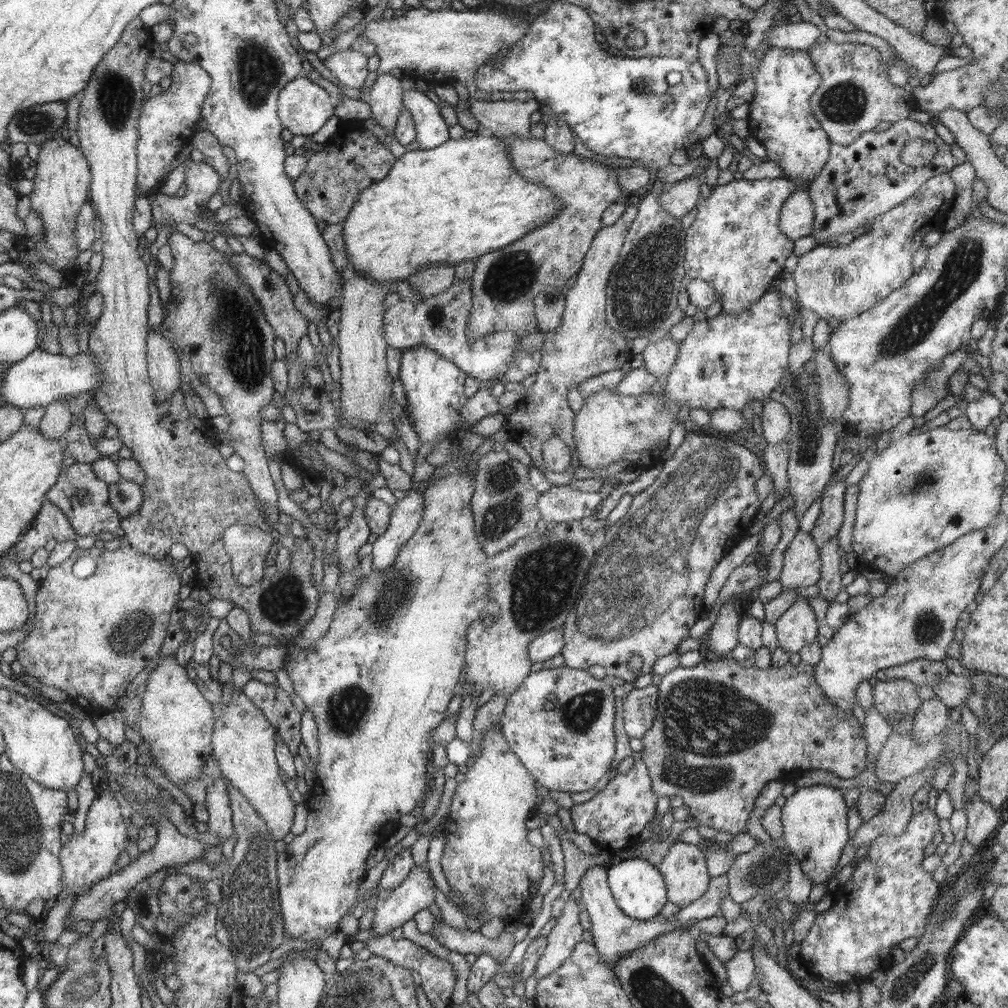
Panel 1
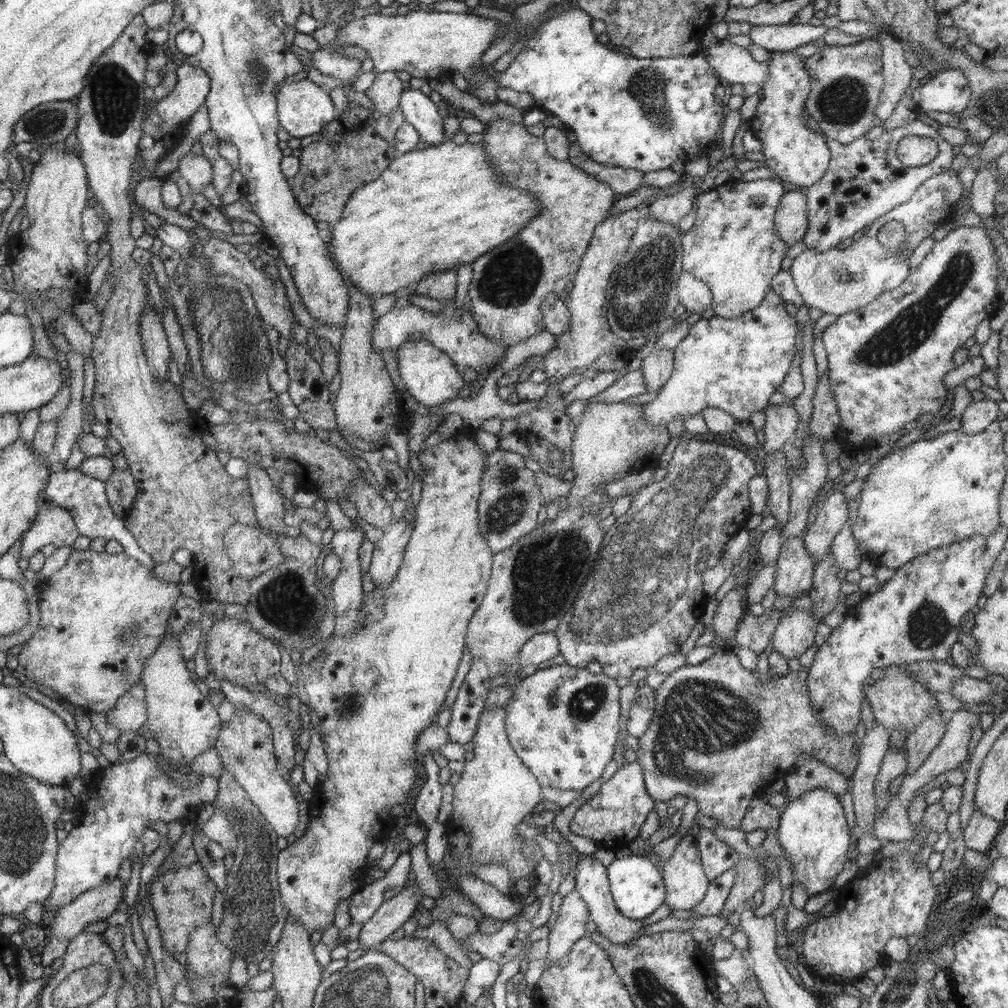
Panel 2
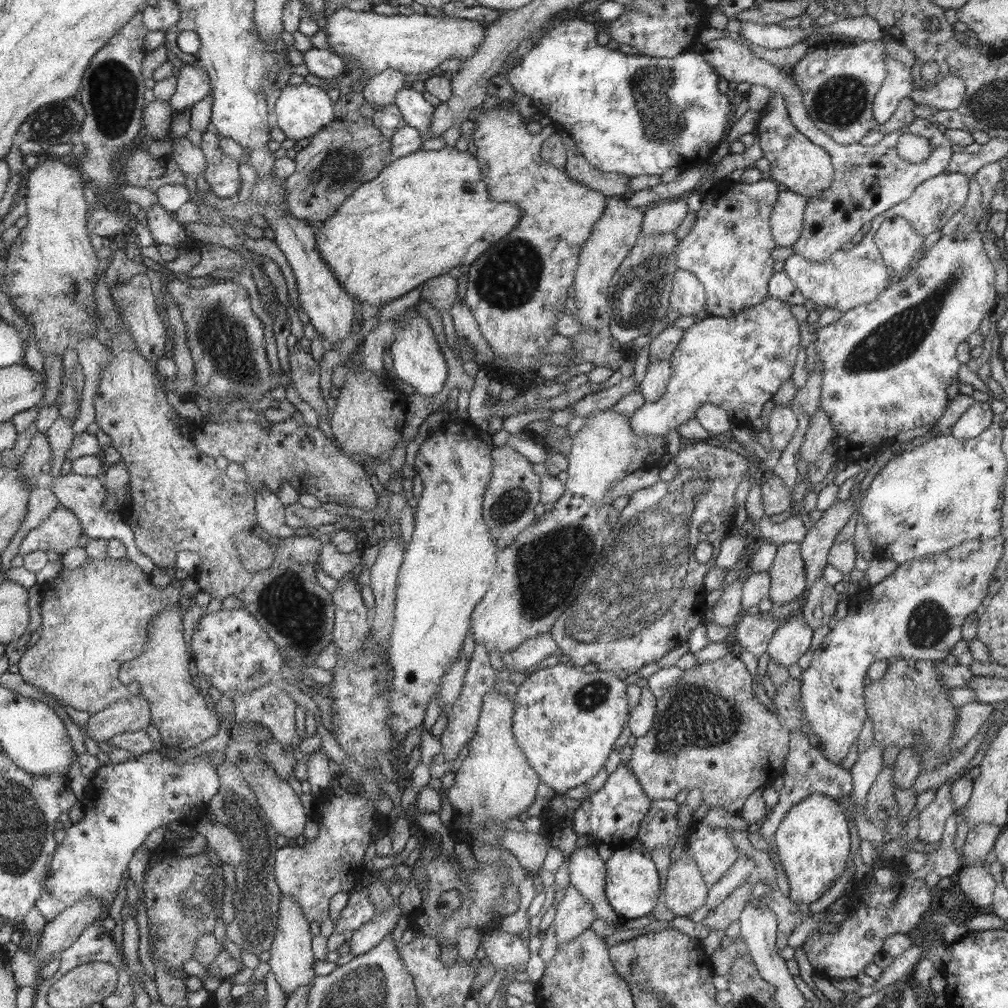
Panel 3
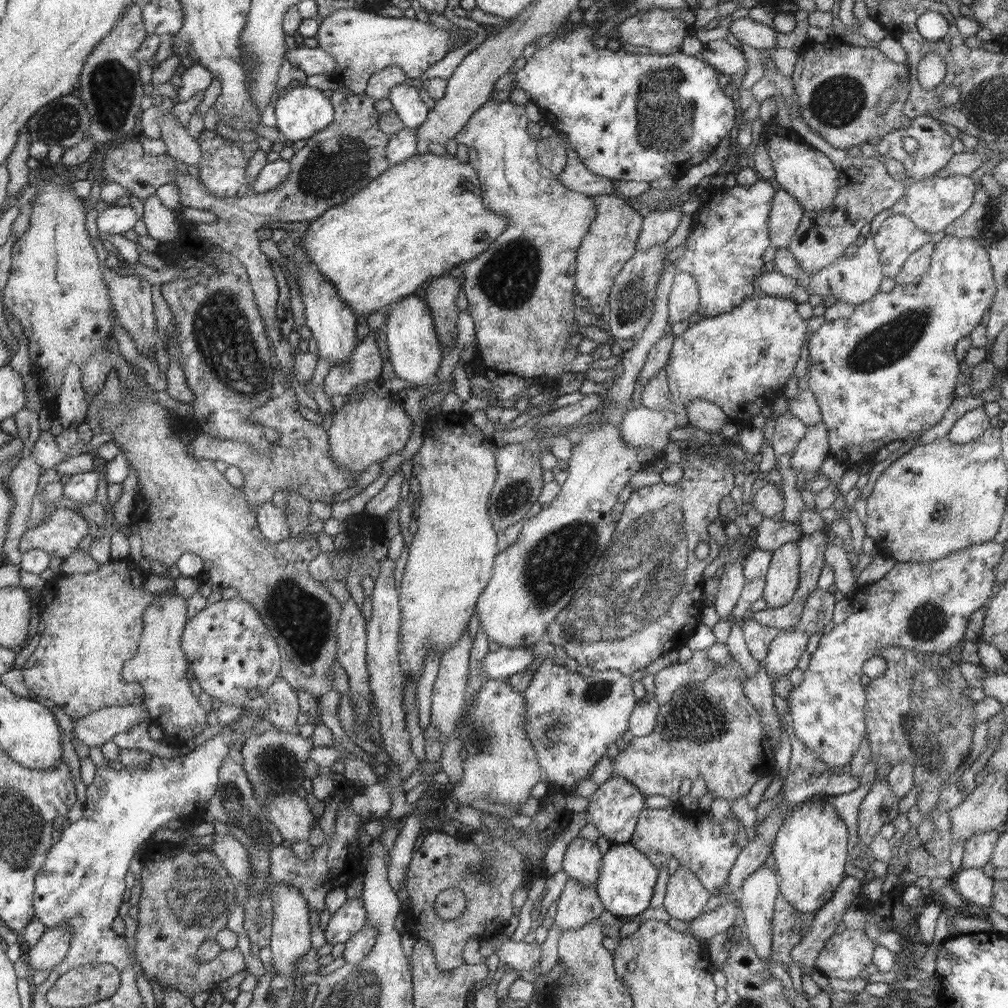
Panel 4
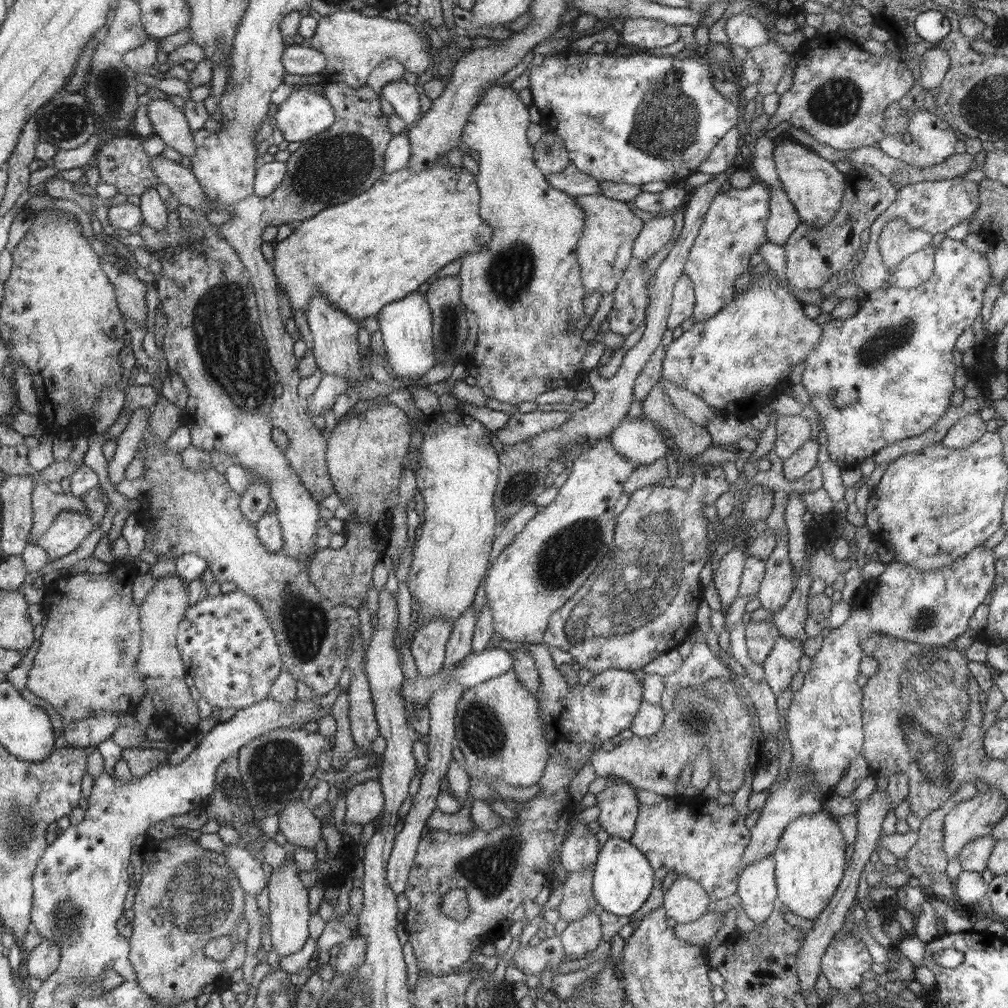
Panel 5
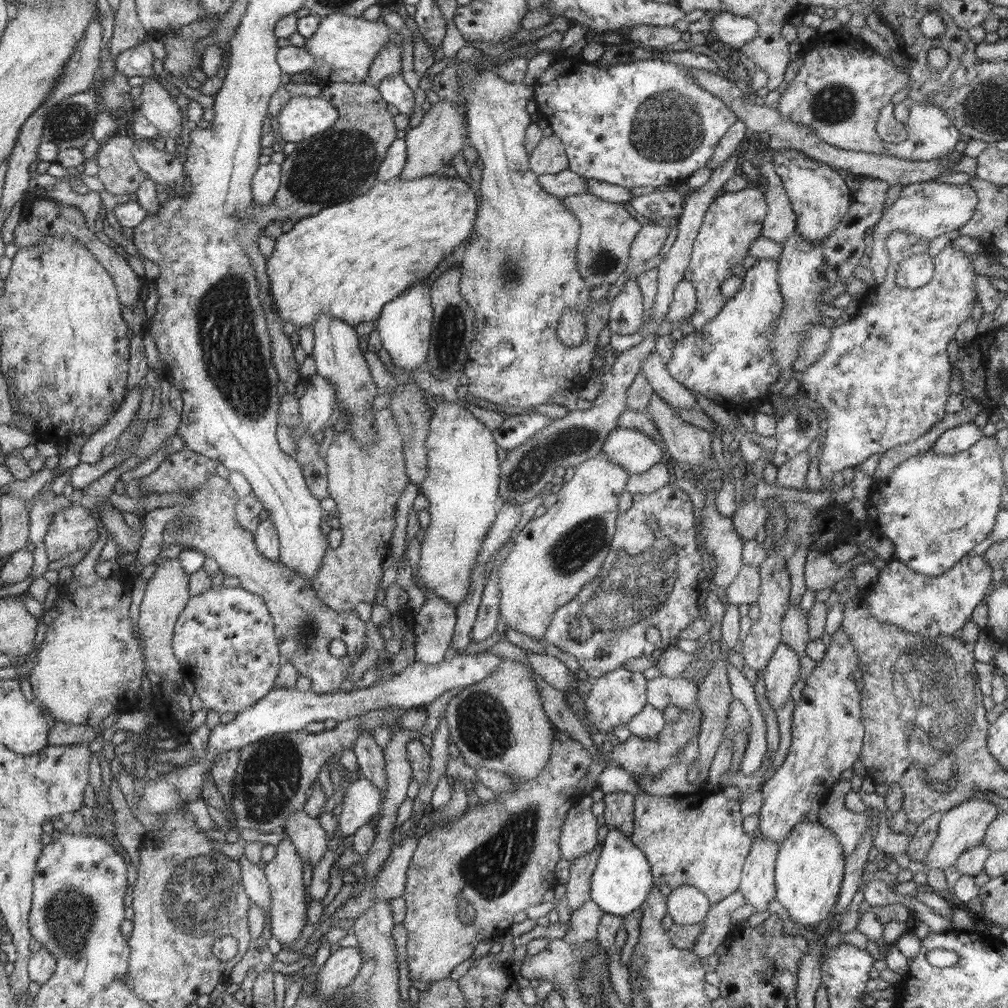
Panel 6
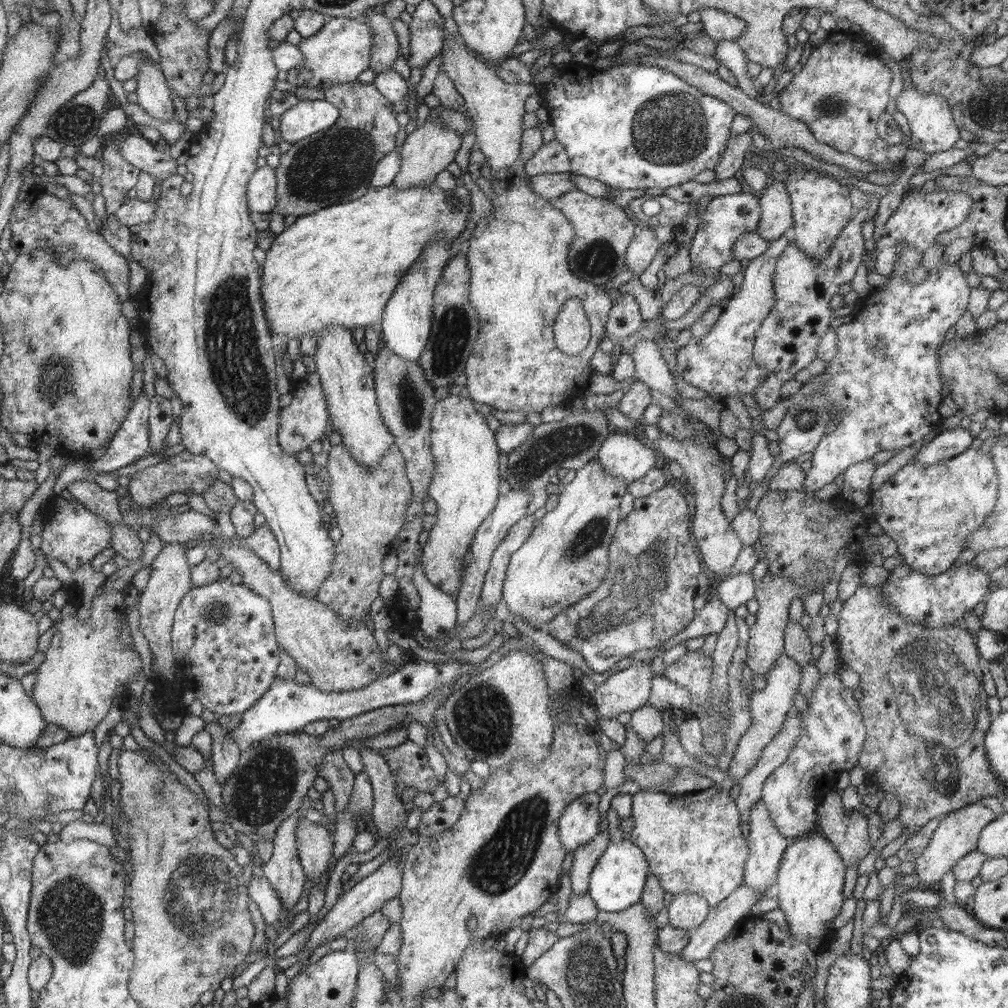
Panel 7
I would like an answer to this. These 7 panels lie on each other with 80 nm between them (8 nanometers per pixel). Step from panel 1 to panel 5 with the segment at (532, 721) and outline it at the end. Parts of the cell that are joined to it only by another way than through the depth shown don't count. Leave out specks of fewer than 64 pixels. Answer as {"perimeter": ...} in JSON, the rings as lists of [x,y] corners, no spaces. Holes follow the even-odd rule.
{"perimeter":[[[542,642],[527,643],[525,646],[538,667],[540,687],[535,696],[544,719],[543,731],[552,743],[551,753],[554,749],[562,753],[564,766],[569,773],[576,774],[589,762],[592,751],[601,750],[600,742],[630,728],[639,714],[642,686],[638,682],[638,674],[609,669],[594,676],[584,686],[577,682],[571,687],[556,668],[548,645]]]}

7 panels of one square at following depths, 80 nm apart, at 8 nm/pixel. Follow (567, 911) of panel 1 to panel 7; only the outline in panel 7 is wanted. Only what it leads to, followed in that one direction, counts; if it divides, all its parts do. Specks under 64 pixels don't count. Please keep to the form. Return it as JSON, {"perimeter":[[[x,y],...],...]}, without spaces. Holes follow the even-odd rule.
{"perimeter":[[[608,830],[600,832],[590,843],[573,852],[572,866],[569,871],[572,893],[581,895],[588,892],[591,872],[595,870],[596,864],[607,850],[609,840]]]}

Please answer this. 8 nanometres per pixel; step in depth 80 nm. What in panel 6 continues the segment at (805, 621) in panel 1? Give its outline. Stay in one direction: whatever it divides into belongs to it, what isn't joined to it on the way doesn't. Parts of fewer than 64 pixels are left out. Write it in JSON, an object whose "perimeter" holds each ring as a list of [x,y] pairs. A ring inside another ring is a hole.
{"perimeter":[[[781,642],[764,669],[765,696],[774,712],[791,699],[791,690],[800,674],[801,656]]]}

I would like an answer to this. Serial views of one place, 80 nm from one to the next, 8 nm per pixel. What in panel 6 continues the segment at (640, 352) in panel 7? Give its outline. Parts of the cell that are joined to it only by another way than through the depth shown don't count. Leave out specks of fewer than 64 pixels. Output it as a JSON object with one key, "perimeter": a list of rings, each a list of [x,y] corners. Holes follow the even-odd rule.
{"perimeter":[[[656,350],[644,357],[640,365],[640,372],[650,383],[653,392],[659,394],[670,406],[685,409],[693,409],[699,406],[694,392],[680,384],[668,372],[665,361]]]}

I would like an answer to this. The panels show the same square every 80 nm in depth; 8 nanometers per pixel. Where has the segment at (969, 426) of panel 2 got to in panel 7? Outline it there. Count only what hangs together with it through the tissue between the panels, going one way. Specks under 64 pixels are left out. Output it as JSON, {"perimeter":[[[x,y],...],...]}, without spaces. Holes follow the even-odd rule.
{"perimeter":[[[956,428],[937,432],[933,437],[923,441],[912,461],[919,464],[938,464],[968,450],[974,442],[968,429]]]}

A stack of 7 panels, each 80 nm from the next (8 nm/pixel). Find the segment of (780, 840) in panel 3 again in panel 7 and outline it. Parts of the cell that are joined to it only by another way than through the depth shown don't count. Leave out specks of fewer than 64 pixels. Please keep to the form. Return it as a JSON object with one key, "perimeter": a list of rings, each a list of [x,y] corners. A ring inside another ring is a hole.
{"perimeter":[[[809,830],[804,836],[798,836],[782,855],[777,872],[774,895],[779,900],[779,908],[788,921],[788,932],[798,941],[809,945],[810,938],[826,940],[832,936],[827,926],[840,914],[845,898],[845,864],[831,842]]]}

